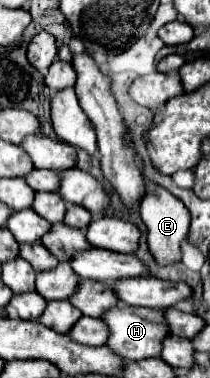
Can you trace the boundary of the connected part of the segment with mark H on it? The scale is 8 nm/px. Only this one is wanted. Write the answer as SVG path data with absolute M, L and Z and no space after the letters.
M123 305L121 307L111 307L101 315L103 323L109 327L109 339L107 339L107 347L123 357L125 361L137 361L143 357L159 357L159 341L163 341L163 337L169 335L167 325L163 325L163 315L157 309L145 309L145 307L129 307Z

